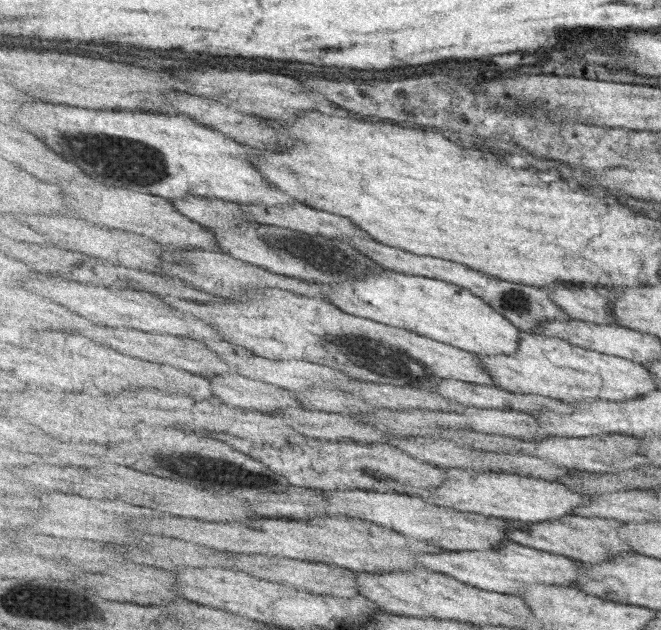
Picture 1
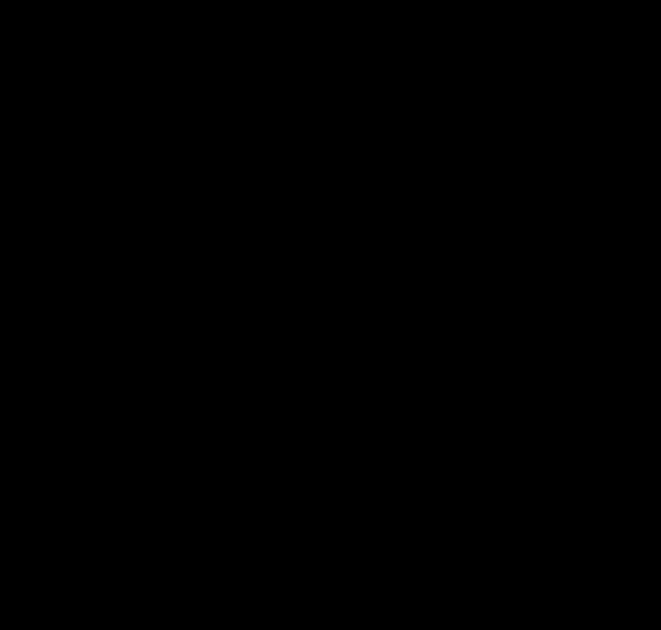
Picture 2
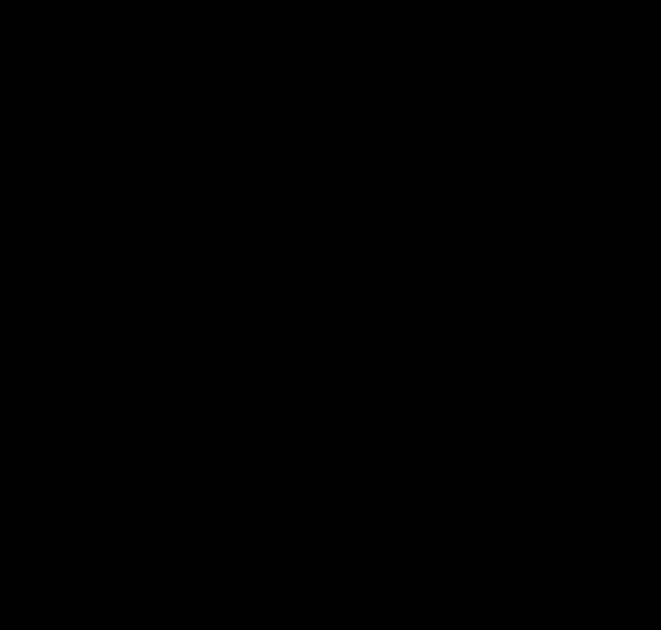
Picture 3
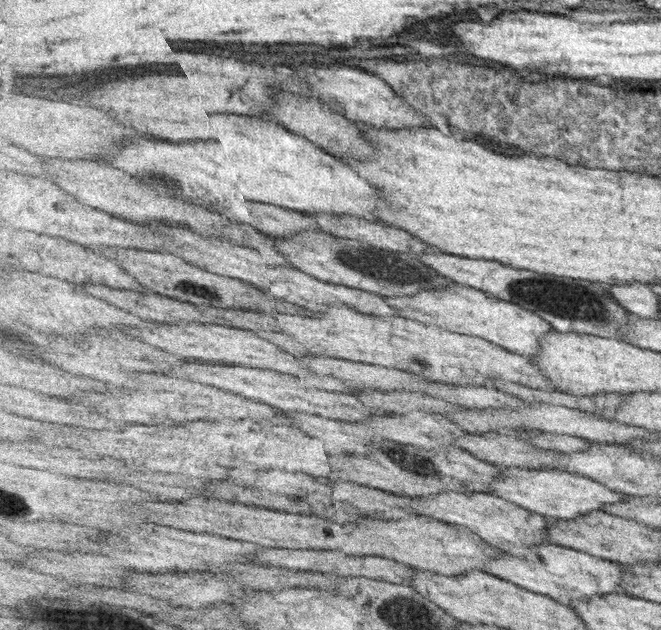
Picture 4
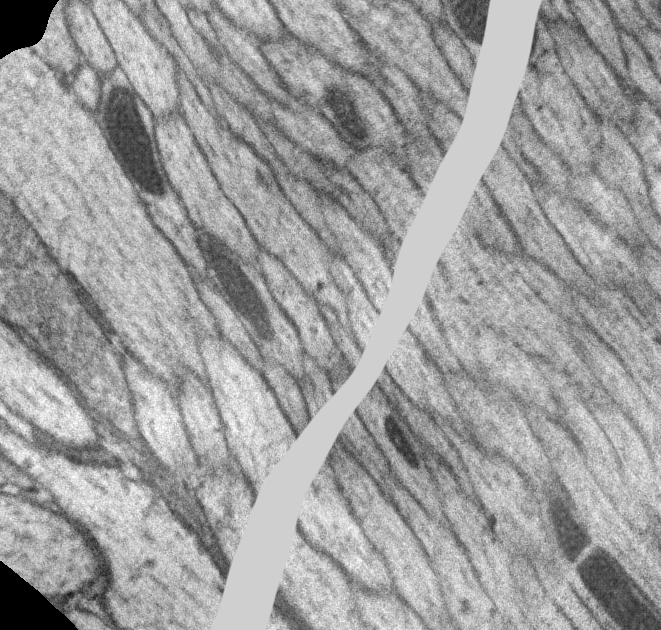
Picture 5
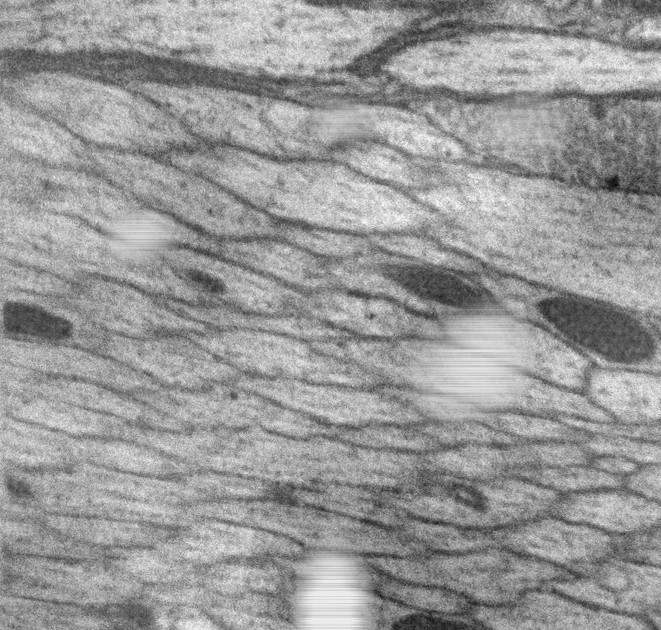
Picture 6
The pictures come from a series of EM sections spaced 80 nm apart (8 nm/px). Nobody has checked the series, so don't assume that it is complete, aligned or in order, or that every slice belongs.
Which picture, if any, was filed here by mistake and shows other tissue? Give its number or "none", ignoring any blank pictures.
none

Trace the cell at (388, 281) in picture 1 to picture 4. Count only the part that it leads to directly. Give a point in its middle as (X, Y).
(459, 309)

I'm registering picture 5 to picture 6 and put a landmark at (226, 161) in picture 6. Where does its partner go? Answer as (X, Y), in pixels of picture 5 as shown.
(320, 516)

